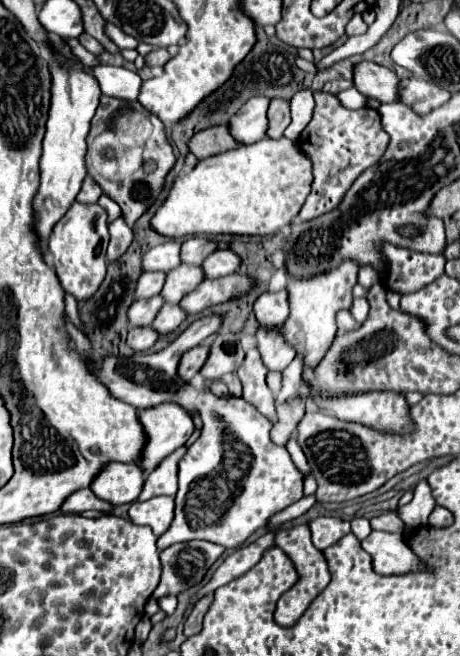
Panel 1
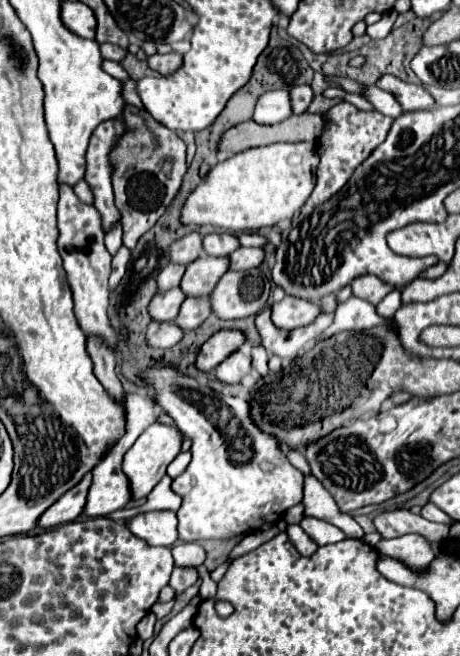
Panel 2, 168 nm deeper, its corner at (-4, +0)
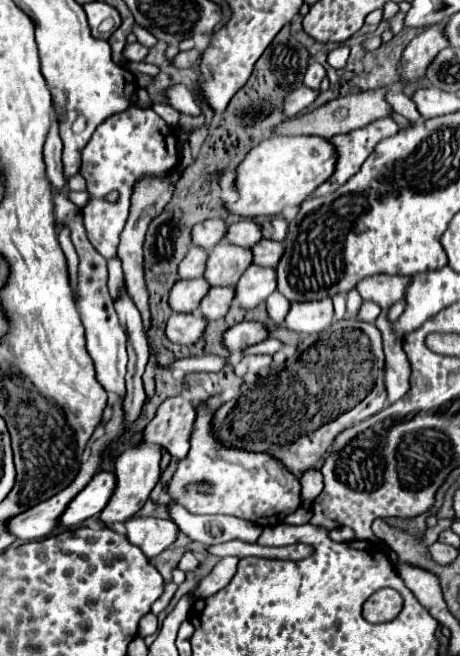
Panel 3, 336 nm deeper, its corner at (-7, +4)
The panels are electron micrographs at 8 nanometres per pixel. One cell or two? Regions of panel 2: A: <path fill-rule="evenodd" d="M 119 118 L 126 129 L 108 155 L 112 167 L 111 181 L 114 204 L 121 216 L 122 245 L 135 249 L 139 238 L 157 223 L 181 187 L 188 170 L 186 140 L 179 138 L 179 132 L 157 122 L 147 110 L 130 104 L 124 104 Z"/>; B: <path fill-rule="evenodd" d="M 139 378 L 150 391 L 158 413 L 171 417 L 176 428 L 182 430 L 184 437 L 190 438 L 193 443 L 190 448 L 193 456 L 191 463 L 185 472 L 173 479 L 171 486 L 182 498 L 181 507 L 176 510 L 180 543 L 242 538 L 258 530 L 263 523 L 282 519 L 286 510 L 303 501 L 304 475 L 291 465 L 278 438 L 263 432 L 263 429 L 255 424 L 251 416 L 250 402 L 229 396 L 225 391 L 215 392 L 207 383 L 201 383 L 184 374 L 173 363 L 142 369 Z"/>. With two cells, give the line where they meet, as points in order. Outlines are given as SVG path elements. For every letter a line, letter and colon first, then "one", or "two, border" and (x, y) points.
A: one
B: one

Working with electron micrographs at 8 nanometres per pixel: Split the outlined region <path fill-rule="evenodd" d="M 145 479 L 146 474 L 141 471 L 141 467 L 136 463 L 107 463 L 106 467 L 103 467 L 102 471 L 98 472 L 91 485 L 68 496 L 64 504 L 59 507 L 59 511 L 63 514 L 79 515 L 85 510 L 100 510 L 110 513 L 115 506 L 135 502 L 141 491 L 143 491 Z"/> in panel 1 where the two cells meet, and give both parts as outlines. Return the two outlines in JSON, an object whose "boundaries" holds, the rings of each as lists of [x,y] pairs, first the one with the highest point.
{"boundaries":[[[[107,463],[88,487],[97,498],[119,506],[135,502],[146,479],[146,474],[136,463]]],[[[87,487],[68,496],[64,504],[61,504],[61,507],[59,507],[59,511],[63,514],[81,515],[81,512],[85,512],[85,510],[100,510],[110,513],[113,511],[113,508],[113,505],[97,498],[94,492]]]]}

